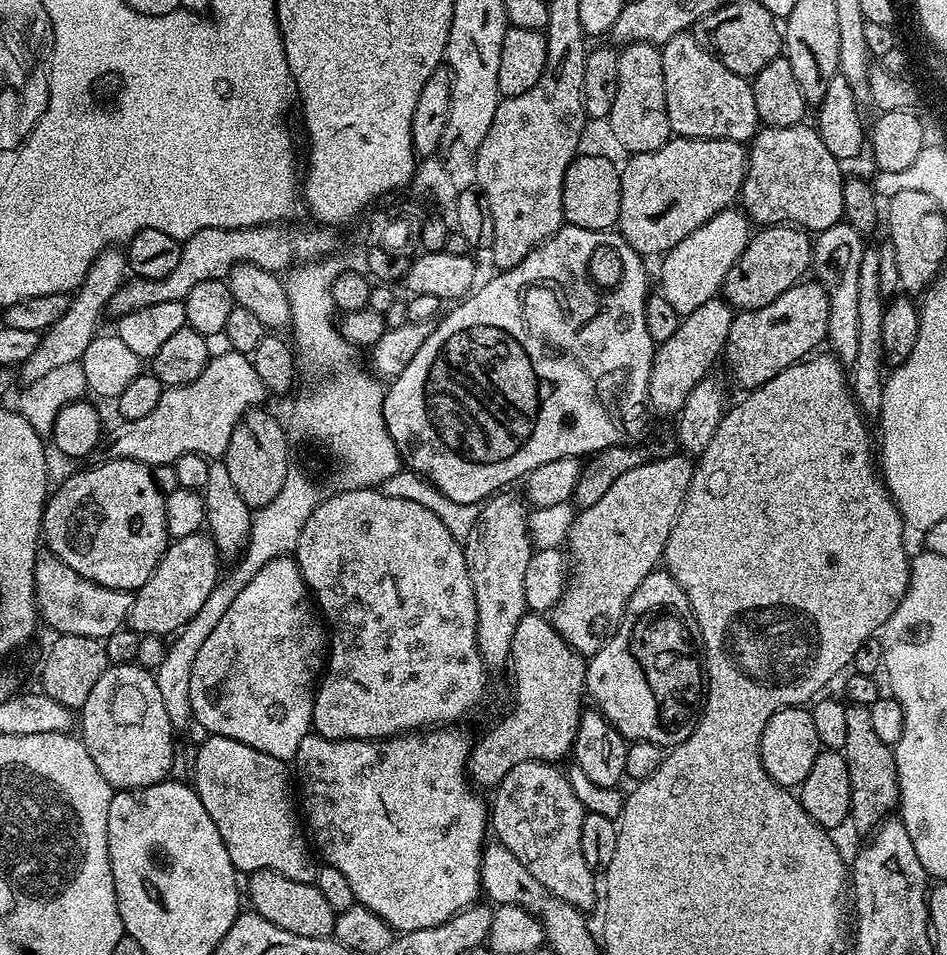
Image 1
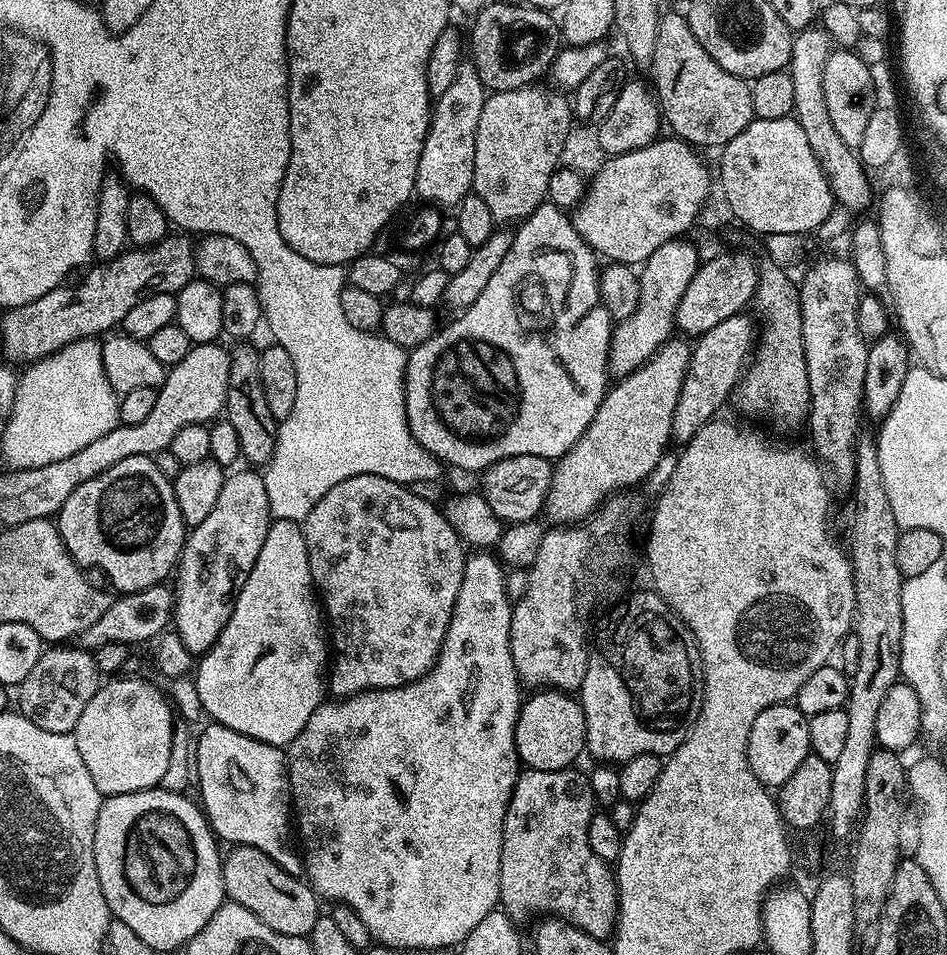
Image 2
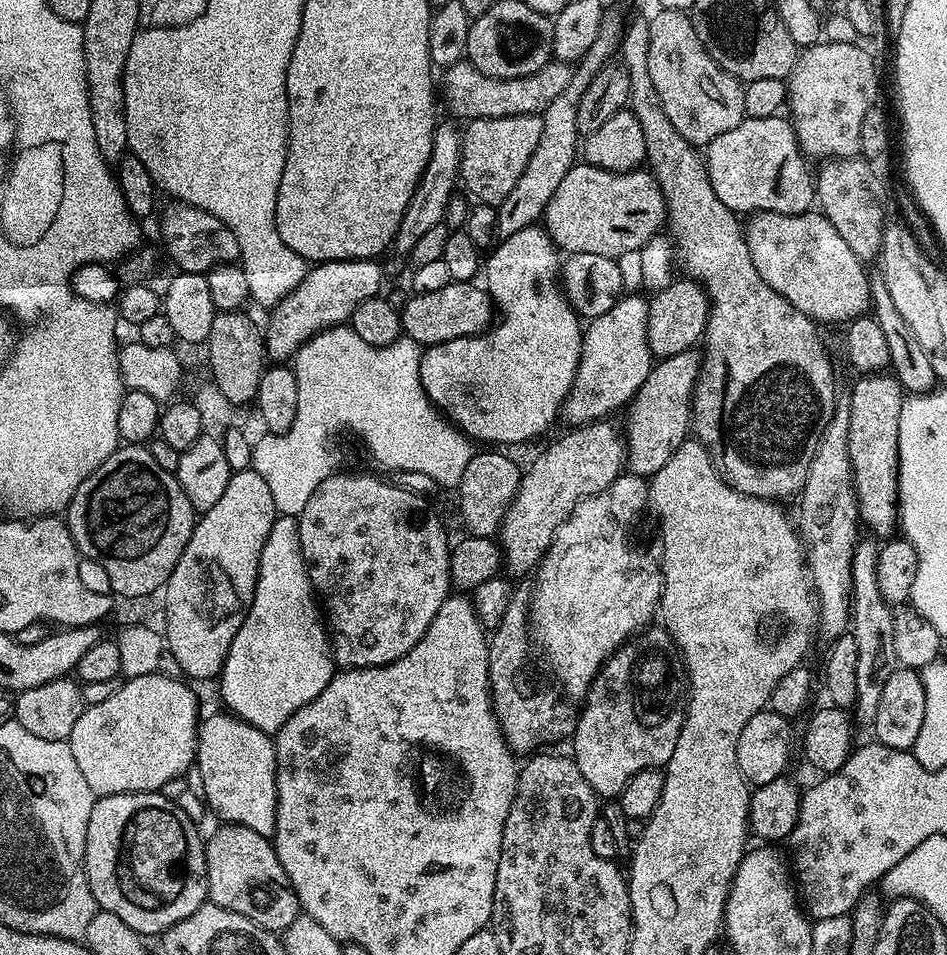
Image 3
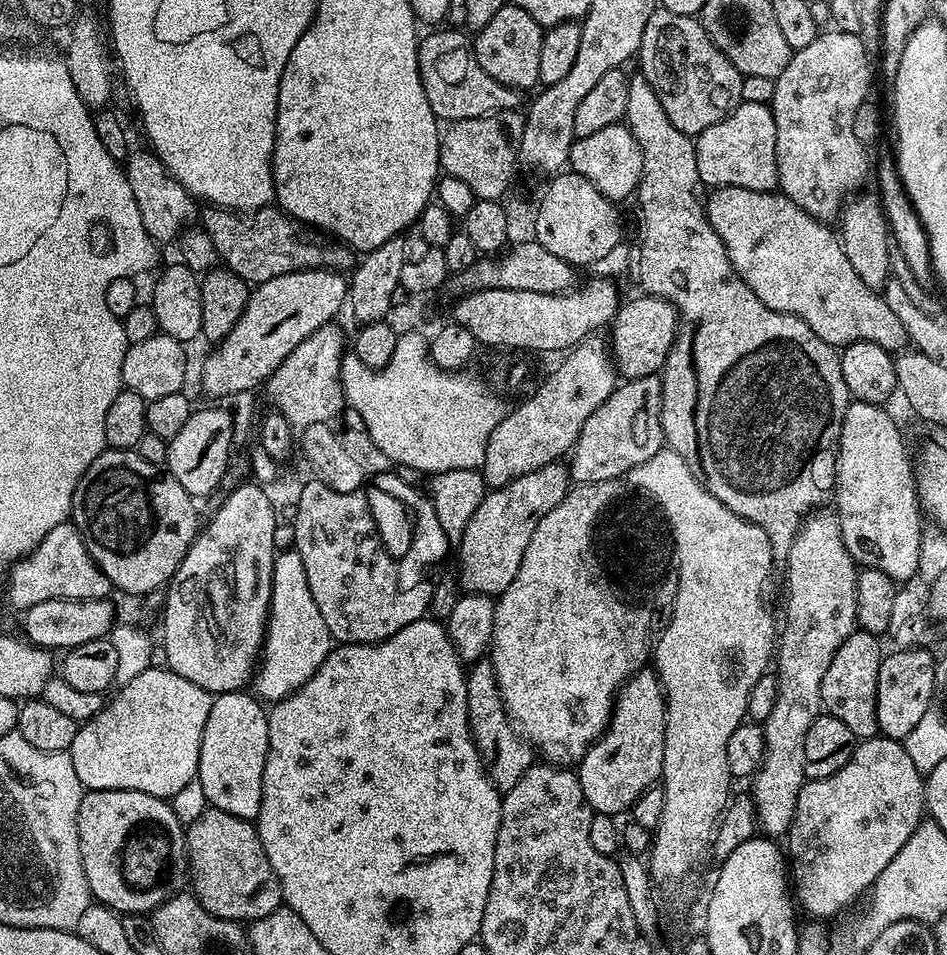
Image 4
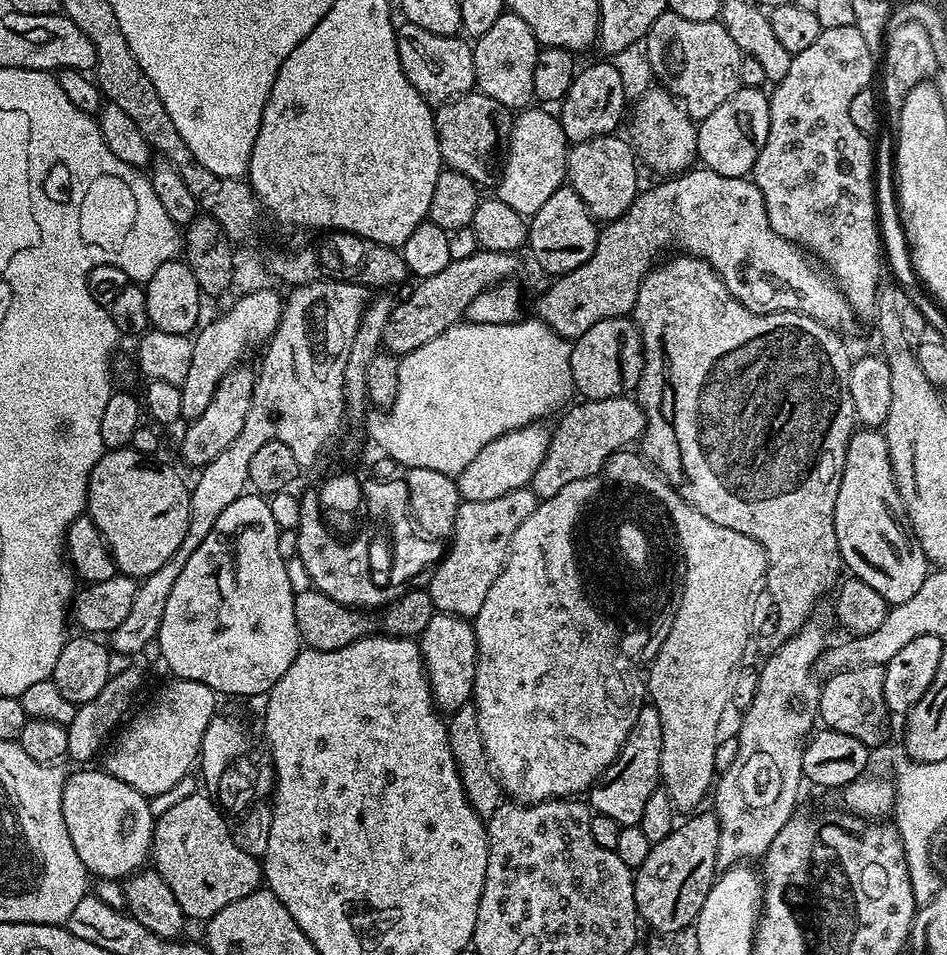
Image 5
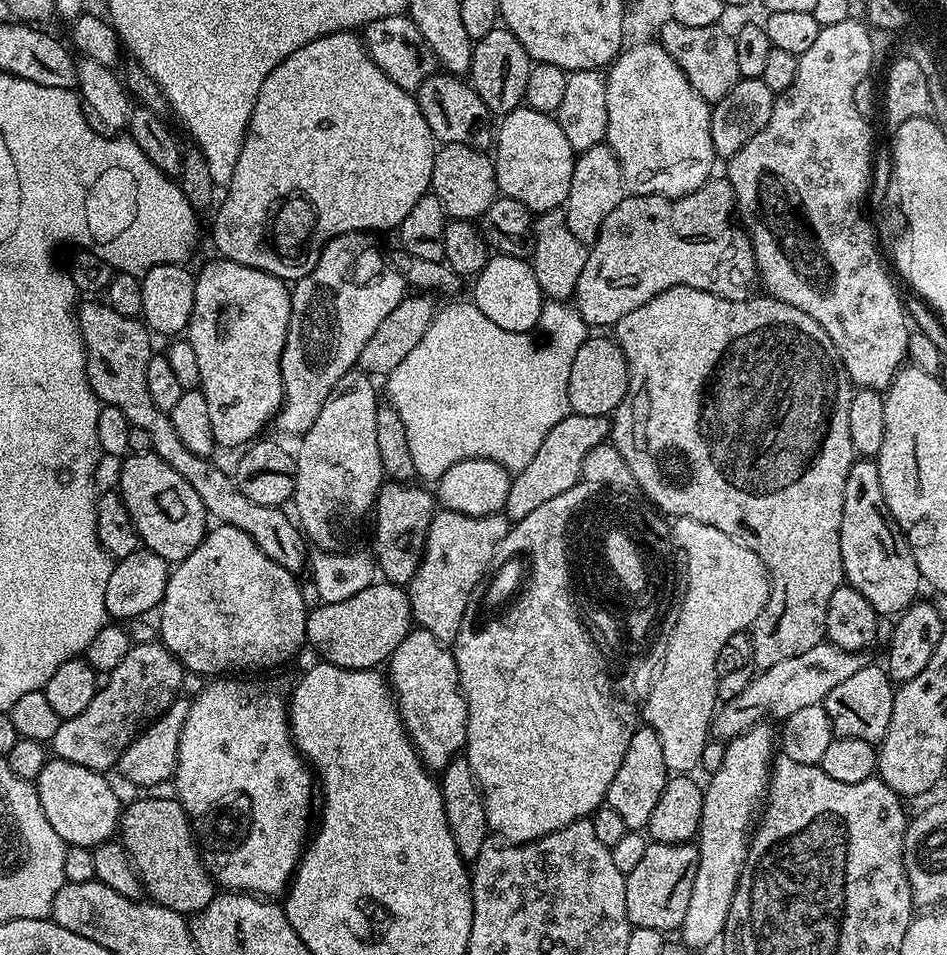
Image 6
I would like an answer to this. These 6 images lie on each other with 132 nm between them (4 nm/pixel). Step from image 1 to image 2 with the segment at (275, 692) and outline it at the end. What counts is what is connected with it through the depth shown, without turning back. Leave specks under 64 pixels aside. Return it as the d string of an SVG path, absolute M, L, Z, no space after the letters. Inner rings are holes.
M273 519L262 550L258 550L258 562L254 562L254 570L250 570L250 578L246 578L246 586L242 586L234 602L230 622L222 626L222 634L218 634L214 646L195 665L196 696L215 723L283 749L302 734L302 726L310 722L310 714L325 699L329 664L330 644L310 574L304 529L295 520Z

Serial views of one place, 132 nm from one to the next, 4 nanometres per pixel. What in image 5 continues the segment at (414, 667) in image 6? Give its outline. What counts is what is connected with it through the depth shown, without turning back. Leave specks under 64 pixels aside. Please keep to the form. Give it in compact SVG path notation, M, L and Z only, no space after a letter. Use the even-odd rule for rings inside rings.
M435 611L419 634L418 643L437 709L444 714L456 712L471 701L473 692L474 670L477 669L477 636L473 623L467 617Z

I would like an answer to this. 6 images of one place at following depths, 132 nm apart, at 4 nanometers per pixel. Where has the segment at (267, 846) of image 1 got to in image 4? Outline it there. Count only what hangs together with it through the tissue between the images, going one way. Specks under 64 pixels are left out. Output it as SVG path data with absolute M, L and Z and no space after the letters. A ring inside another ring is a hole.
M221 692L213 699L206 730L202 730L198 779L211 807L255 821L260 813L262 770L268 753L268 712L255 695L246 693Z

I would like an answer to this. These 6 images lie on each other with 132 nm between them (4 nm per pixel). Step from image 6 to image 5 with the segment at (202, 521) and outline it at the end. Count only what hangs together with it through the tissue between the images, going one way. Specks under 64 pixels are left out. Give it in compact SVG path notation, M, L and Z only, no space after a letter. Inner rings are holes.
M131 446L124 448L114 448L105 451L104 456L94 466L94 470L88 479L88 507L86 515L94 522L94 526L98 526L98 530L102 534L102 538L107 542L108 548L112 552L112 557L116 563L117 569L125 576L133 578L143 578L154 574L154 570L158 570L165 562L170 562L170 557L174 555L174 550L178 550L178 546L182 546L182 538L186 538L186 526L190 522L190 488L186 483L180 481L180 476L176 472L171 472L168 468L159 468L147 455L138 453Z

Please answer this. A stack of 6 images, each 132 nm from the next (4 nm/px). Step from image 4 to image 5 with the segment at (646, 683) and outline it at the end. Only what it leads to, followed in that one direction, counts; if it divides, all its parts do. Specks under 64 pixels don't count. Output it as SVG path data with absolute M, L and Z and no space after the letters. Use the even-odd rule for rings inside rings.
M645 706L638 714L638 722L634 722L634 726L630 730L630 734L626 738L626 742L622 746L622 750L614 758L614 762L602 773L592 785L587 793L586 800L590 805L593 813L606 818L614 818L614 822L618 822L622 826L639 825L642 818L642 809L646 806L646 802L650 798L650 794L654 794L654 790L661 787L660 778L660 759L662 758L662 722L658 718L658 710L651 706Z

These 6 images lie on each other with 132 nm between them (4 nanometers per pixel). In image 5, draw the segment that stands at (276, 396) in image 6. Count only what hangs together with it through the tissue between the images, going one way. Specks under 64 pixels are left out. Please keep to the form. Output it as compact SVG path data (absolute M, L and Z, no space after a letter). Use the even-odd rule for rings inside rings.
M237 366L222 378L218 390L214 390L214 398L210 398L210 406L206 406L204 413L198 419L187 425L184 437L180 440L180 456L193 470L199 470L205 464L214 462L234 438L242 431L242 422L246 422L246 410L250 410L250 398L254 383L253 369Z

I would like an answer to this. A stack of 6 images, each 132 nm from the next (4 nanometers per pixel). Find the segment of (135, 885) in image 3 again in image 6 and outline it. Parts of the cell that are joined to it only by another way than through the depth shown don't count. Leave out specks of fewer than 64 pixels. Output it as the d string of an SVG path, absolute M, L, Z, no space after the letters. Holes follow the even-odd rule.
M48 758L42 766L34 779L36 793L42 802L42 814L46 814L46 822L54 826L58 838L62 838L65 845L93 849L105 840L113 839L122 815L122 803L108 778L103 772L95 772L86 766L78 766L78 762L66 762L59 758Z

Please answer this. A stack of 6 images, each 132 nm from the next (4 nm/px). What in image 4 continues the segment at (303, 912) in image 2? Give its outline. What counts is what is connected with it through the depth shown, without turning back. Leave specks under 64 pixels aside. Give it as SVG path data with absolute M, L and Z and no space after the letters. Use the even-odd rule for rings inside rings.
M209 807L196 821L187 825L186 839L190 888L196 901L210 914L223 920L251 922L266 918L274 914L274 910L282 907L284 895L280 889L280 879L278 874L274 874L274 866L270 866L270 858L266 858L266 850L262 846L253 821L243 820L234 814L226 814L222 810Z

